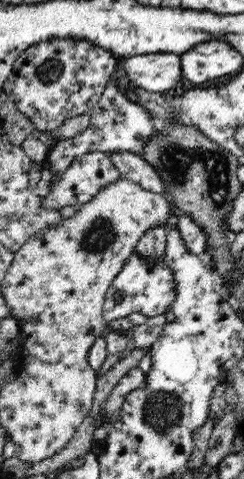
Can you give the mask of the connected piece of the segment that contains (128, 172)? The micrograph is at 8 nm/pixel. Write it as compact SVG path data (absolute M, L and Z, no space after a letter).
M125 152L111 155L111 159L123 179L130 180L154 193L163 195L168 193L164 181L160 179L160 174L143 156Z

